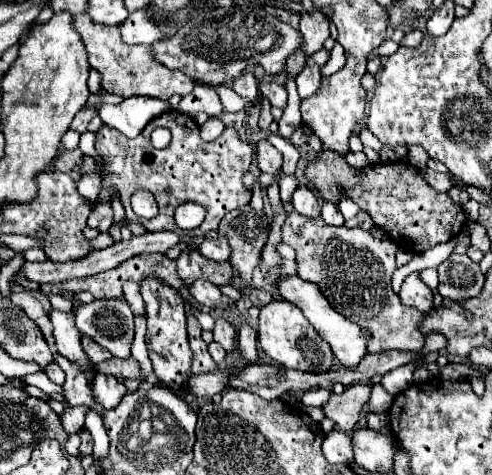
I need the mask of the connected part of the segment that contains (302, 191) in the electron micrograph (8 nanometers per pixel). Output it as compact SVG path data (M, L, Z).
M299 186L295 192L293 192L293 206L299 214L307 216L307 218L317 218L319 212L321 212L321 206L319 206L319 200L317 200L317 194L309 188L309 186Z

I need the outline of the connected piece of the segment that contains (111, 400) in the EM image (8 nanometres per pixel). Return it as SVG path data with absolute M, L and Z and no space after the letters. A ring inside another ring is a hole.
M97 374L91 382L91 390L93 390L93 398L105 408L111 410L115 408L121 398L127 394L125 384L119 382L115 376L105 376L105 374Z

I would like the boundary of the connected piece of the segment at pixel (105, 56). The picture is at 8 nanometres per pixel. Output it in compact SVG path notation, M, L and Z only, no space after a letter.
M77 14L73 18L73 26L79 32L81 42L87 50L89 64L95 70L99 70L99 74L101 74L103 90L119 94L123 98L149 96L149 98L161 98L161 100L167 100L173 94L187 96L193 90L195 82L189 76L185 76L183 72L169 70L169 68L161 66L153 58L153 54L149 54L151 46L139 44L139 46L133 46L131 50L105 50L105 40L121 40L119 26L97 26L95 22L89 22L89 18L85 18L85 14Z

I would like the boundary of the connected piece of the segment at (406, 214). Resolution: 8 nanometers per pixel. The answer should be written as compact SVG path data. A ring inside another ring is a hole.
M325 150L323 156L305 170L305 178L325 200L331 200L335 204L339 202L341 186L359 208L371 214L379 230L383 230L399 248L415 254L425 252L441 242L449 242L463 230L463 224L467 220L463 208L455 204L449 194L439 194L437 190L433 190L411 164L369 164L361 170L355 170L347 166L343 156Z

